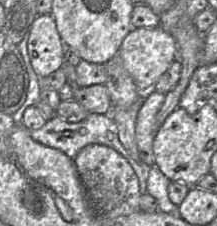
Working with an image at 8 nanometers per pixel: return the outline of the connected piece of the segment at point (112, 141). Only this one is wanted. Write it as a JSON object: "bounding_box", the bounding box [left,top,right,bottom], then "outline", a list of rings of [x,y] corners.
{"bounding_box":[30,113,150,195],"outline":[[[90,113],[86,119],[77,123],[67,122],[62,117],[57,116],[54,119],[48,120],[42,128],[38,130],[30,130],[30,135],[36,142],[51,148],[58,149],[72,159],[76,157],[81,149],[90,144],[99,144],[113,148],[118,153],[120,153],[132,166],[139,180],[139,190],[141,195],[147,193],[147,179],[150,167],[141,161],[134,160],[130,156],[128,151],[119,140],[117,125],[110,114],[102,115]]]}

